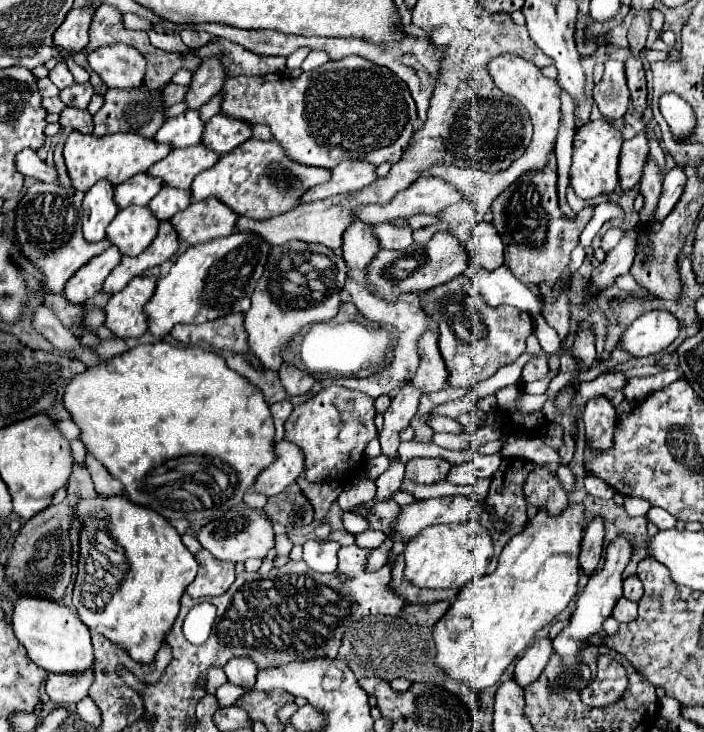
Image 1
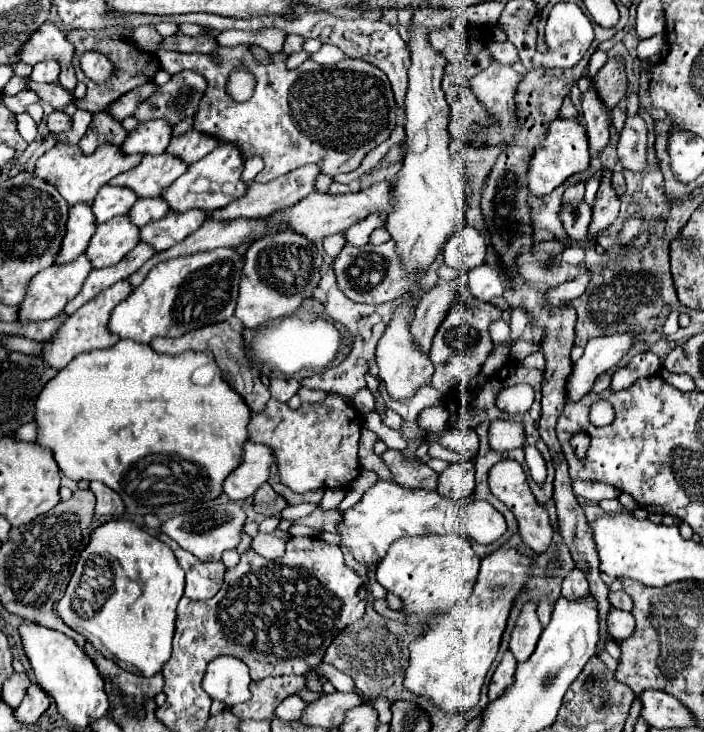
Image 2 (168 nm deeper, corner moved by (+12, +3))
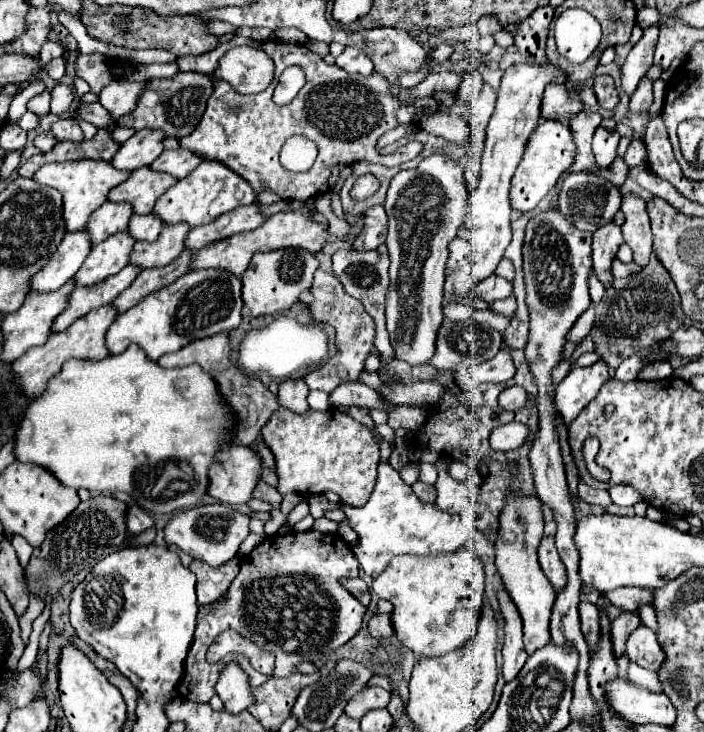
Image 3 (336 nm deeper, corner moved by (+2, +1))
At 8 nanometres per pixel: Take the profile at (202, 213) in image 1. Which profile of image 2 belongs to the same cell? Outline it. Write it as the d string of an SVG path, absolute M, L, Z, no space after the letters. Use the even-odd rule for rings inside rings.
M192 208L188 212L168 212L162 220L150 222L142 228L142 240L152 244L156 252L168 250L192 232L196 232L208 220L208 212Z

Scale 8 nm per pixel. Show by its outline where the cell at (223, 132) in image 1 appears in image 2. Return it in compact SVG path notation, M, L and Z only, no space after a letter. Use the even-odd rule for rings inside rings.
M188 130L182 136L174 136L166 152L182 158L188 164L192 164L196 160L202 160L214 148L216 148L216 140L212 140L212 136L204 136L204 132Z

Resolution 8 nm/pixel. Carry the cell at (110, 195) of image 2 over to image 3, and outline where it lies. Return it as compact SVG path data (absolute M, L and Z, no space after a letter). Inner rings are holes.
M104 202L94 214L90 214L86 232L90 236L90 244L98 244L104 238L126 230L128 220L132 216L132 206L128 204L118 204L118 202Z

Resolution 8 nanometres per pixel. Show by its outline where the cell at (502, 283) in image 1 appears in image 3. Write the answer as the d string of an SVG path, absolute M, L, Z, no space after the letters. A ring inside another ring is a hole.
M492 274L492 276L488 276L486 280L482 280L482 282L474 288L472 294L474 294L476 298L480 298L480 300L484 300L484 302L490 304L490 302L494 302L494 300L508 298L508 296L512 294L512 282L496 276L496 274Z

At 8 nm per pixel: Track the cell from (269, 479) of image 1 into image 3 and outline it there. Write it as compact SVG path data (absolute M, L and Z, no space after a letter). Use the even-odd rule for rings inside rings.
M230 446L216 454L214 466L208 470L208 496L220 500L222 504L246 504L252 498L252 490L260 480L260 458L254 448Z

